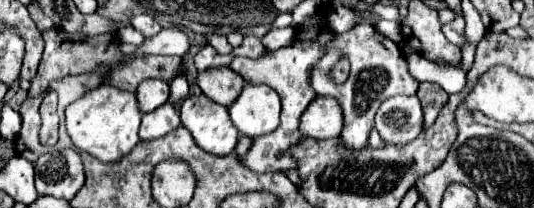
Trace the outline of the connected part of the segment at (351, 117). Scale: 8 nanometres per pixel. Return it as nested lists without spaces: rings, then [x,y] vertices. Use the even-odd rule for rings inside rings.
[[[358,23],[346,33],[338,33],[332,41],[326,43],[326,55],[318,59],[310,69],[310,85],[318,95],[330,95],[338,101],[344,113],[344,127],[340,133],[340,141],[346,149],[366,149],[368,135],[374,129],[374,115],[380,103],[394,95],[414,95],[418,89],[418,81],[410,77],[406,57],[394,41],[382,37],[372,25]],[[332,53],[344,53],[350,61],[350,77],[344,85],[336,85],[328,77],[328,69],[332,67]]]

